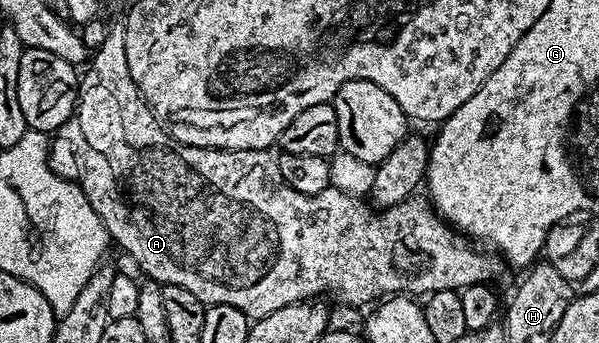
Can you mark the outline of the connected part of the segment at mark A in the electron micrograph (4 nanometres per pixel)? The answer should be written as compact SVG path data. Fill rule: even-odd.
M125 21L110 22L106 31L106 39L97 49L93 51L88 65L80 78L80 89L78 91L78 105L74 117L70 118L56 132L56 137L51 141L48 158L51 163L63 162L66 167L61 167L60 173L63 178L77 179L86 194L88 204L100 216L107 234L123 250L130 254L130 258L143 270L147 279L154 279L162 286L179 286L188 288L192 296L205 302L207 307L228 304L232 308L240 308L246 317L257 320L276 312L276 308L284 308L288 304L296 304L307 300L317 299L327 290L335 294L342 302L351 302L358 306L361 302L373 303L375 300L391 295L429 296L436 291L461 290L472 283L489 283L490 278L498 278L505 270L507 263L501 257L493 253L481 254L479 247L472 244L467 235L457 231L425 197L411 196L404 199L400 204L387 206L375 212L371 203L359 200L353 194L344 194L333 188L320 192L316 196L307 196L304 192L296 192L280 176L278 159L270 150L210 150L207 146L185 146L180 140L171 136L169 129L159 122L154 111L142 98L142 93L136 88L132 76L128 72L128 52L124 52L124 36L126 35Z

